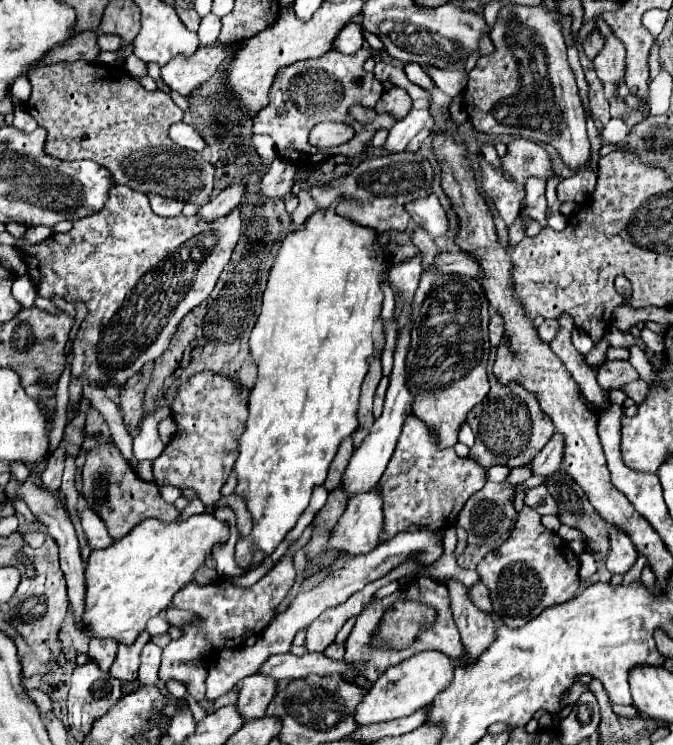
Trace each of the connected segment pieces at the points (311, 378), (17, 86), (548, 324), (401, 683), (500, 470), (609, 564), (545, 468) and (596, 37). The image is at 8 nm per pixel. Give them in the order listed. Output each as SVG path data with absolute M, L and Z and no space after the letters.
M334 208L318 210L316 214L312 214L312 218L308 220L306 228L286 236L282 246L280 246L278 258L276 258L274 268L272 268L270 278L268 278L268 288L264 292L262 314L260 314L252 334L250 334L250 352L252 352L252 358L256 360L256 364L258 364L258 380L256 380L256 384L250 390L250 396L248 396L248 420L246 420L246 428L244 428L242 436L238 438L238 460L234 464L236 480L238 480L236 488L234 488L234 494L244 498L244 502L248 504L250 516L252 516L252 532L248 536L238 538L238 544L236 544L236 562L238 562L238 566L244 572L248 572L252 568L252 560L254 560L254 552L256 550L262 550L264 556L270 556L276 550L276 546L284 540L284 536L296 526L300 514L306 510L306 506L310 502L312 490L316 486L324 484L324 480L328 476L328 470L330 470L330 464L332 464L342 440L346 436L354 434L356 428L358 428L360 386L362 386L364 376L368 372L368 358L372 354L372 344L374 344L374 340L372 340L372 326L374 326L374 320L378 318L378 314L382 310L382 300L384 300L382 290L380 290L384 264L386 264L386 252L380 246L380 234L374 232L372 228L358 226L358 224L350 222L348 218L338 216L334 212Z
M25 75L18 77L12 85L12 94L17 97L21 104L26 104L31 94L31 85Z
M544 320L544 322L540 324L540 328L538 328L538 334L540 334L540 338L542 338L546 344L550 344L550 342L554 340L558 328L560 328L560 326L558 326L556 320Z
M420 652L400 662L398 666L392 666L372 684L368 694L360 700L358 708L354 710L354 722L358 726L366 726L374 722L404 718L420 708L426 708L434 700L434 696L450 684L454 676L454 666L450 662L452 660L442 652Z
M506 466L486 468L486 476L488 476L488 482L504 482L508 476L508 468Z
M610 528L610 554L606 560L606 568L610 574L624 576L638 560L638 552L634 544L624 536L618 528Z
M554 434L546 448L530 462L530 468L536 476L550 476L554 474L560 464L562 464L562 448L564 448L564 438L560 434Z
M592 30L592 32L586 36L586 40L584 40L582 46L584 46L586 56L588 56L588 58L594 58L594 56L602 50L602 46L604 46L602 34L598 34L598 30Z

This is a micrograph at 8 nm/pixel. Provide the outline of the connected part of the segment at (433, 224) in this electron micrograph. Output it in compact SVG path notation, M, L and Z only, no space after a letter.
M430 194L422 200L412 200L410 204L406 204L406 210L410 212L412 224L428 230L434 238L444 234L444 230L448 228L448 220L444 216L444 210L434 194Z

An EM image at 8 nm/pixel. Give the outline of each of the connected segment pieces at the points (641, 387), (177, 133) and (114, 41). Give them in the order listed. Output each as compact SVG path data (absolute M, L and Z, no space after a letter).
M636 380L636 382L630 382L630 384L624 384L620 390L626 392L626 396L630 400L634 400L636 404L642 404L646 394L648 394L648 384L644 380Z
M186 122L172 124L168 136L170 136L170 140L174 140L174 144L178 144L182 148L188 148L188 150L202 152L204 146L206 146L206 142L202 140L202 136L190 124L186 124Z
M98 34L98 46L100 50L118 50L120 46L120 38L112 36L112 34Z

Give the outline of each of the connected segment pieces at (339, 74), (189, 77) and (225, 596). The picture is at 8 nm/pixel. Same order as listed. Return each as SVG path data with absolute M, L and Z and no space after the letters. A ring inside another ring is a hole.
M368 48L358 50L356 54L340 54L336 50L326 52L326 56L294 62L282 72L278 72L278 78L270 90L270 104L258 114L252 126L254 134L268 134L274 140L276 152L280 158L290 160L296 166L314 166L330 156L344 154L350 158L362 156L366 152L366 142L372 140L374 132L380 128L390 130L394 126L394 118L390 114L376 114L374 122L362 124L350 116L350 106L360 104L364 108L374 108L374 104L380 100L384 88L374 78L372 72L364 72L364 62L368 60ZM318 122L346 122L350 124L356 134L350 142L338 146L338 148L316 148L308 144L308 134Z
M204 46L194 56L174 56L170 64L160 68L160 74L172 90L188 96L196 86L214 76L218 66L230 56L234 56L232 46Z
M284 554L280 562L254 586L240 588L234 586L230 580L216 580L212 584L196 584L190 582L186 588L180 588L172 600L172 604L180 610L190 610L194 616L200 618L200 624L184 628L178 640L172 640L162 652L160 664L160 680L178 680L182 682L188 692L196 700L204 700L206 690L206 676L208 676L208 662L204 657L208 652L222 650L222 648L238 648L244 644L248 636L258 636L276 616L276 608L286 598L290 588L296 582L296 570L292 562L292 554Z

